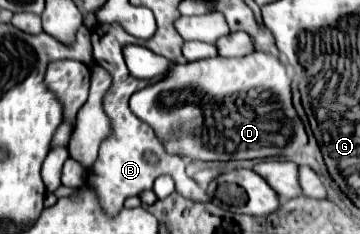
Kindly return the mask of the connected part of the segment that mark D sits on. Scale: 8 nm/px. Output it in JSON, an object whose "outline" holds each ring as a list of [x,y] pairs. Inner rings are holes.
{"outline":[[[272,52],[176,64],[158,84],[134,92],[130,110],[156,130],[168,152],[198,160],[290,158],[308,144],[304,122],[292,104],[292,78]],[[250,90],[256,90],[254,102],[246,96]],[[264,90],[272,94],[260,94]]]}

